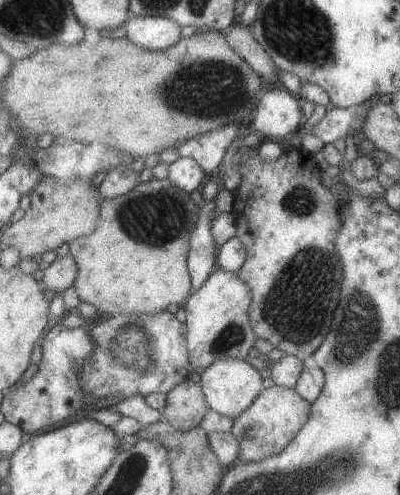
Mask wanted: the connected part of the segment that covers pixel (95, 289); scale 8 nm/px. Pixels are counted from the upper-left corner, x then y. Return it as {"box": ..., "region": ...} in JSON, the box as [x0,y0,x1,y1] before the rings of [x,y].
{"box":[68,177,198,315],"region":[[[167,177],[140,182],[122,195],[102,199],[99,219],[93,229],[68,243],[68,253],[76,265],[72,287],[80,302],[94,305],[98,313],[104,315],[155,314],[172,303],[182,303],[192,292],[186,260],[189,233],[197,219],[198,210],[189,194],[179,190]]]}

